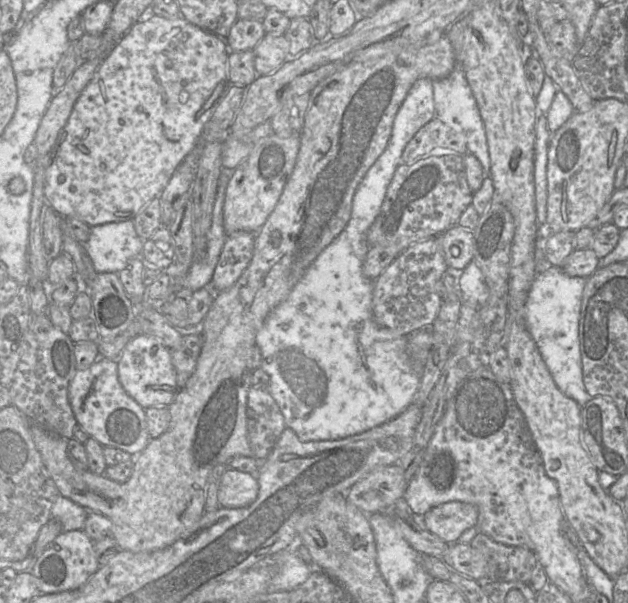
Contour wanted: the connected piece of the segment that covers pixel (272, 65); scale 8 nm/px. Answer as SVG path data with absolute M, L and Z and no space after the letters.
M267 34L253 50L258 75L267 75L279 68L289 55L289 42L284 34Z

